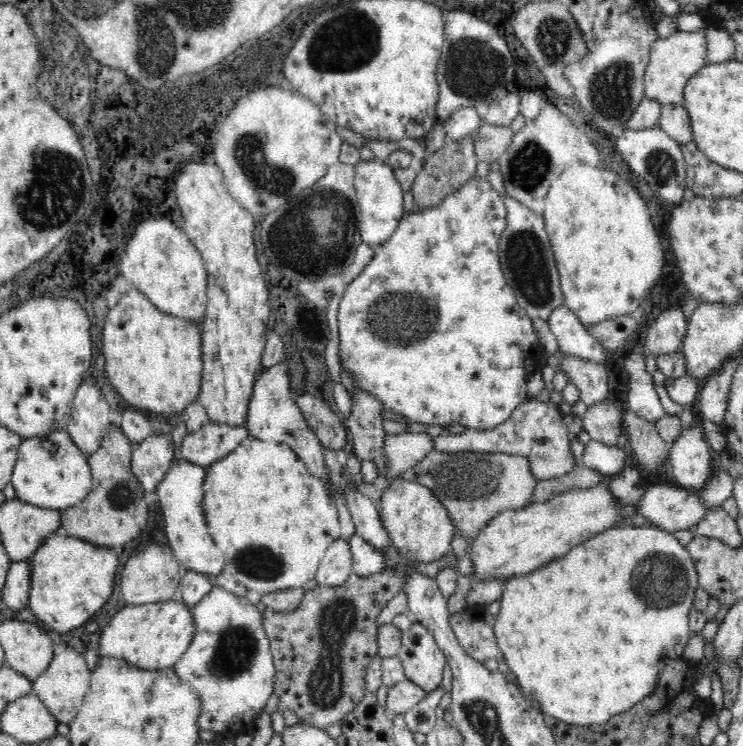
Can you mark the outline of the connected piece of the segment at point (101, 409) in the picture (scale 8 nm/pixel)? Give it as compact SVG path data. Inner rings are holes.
M88 384L78 386L73 396L70 420L64 430L87 456L100 448L102 440L96 438L102 434L102 430L108 432L111 426L108 411L109 404L100 398L98 388Z

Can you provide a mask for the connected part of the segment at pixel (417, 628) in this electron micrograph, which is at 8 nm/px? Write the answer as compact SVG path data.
M413 620L403 632L397 657L409 682L428 693L440 688L447 660L435 638L418 621Z

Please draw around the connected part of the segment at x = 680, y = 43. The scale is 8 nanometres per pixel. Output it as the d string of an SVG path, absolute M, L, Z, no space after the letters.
M677 29L672 35L658 39L650 47L649 61L643 74L645 98L662 107L666 104L678 106L682 103L686 81L706 66L705 30L685 32Z

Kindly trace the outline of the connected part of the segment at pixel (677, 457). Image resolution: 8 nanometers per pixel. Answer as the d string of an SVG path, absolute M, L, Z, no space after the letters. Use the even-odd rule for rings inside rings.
M700 419L673 443L669 444L669 462L672 466L674 484L685 490L702 490L712 474L710 445L701 426Z

